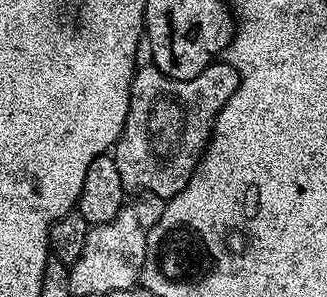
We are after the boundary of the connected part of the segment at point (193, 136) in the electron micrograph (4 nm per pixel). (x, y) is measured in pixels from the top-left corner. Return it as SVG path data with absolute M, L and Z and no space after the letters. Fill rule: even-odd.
M144 63L132 75L130 87L130 107L126 115L126 123L120 132L114 146L114 156L118 163L118 175L125 186L138 185L141 190L150 190L158 197L171 199L184 190L186 183L196 170L196 164L204 155L208 139L212 136L212 123L220 114L220 109L228 102L230 95L240 82L240 76L227 63L213 63L202 70L200 74L189 81L170 79L151 63Z

